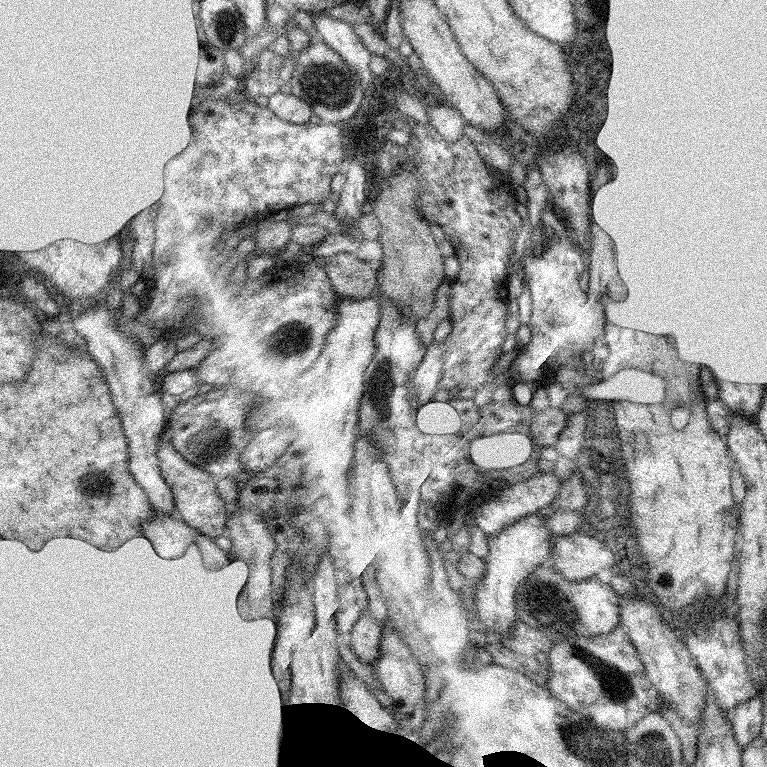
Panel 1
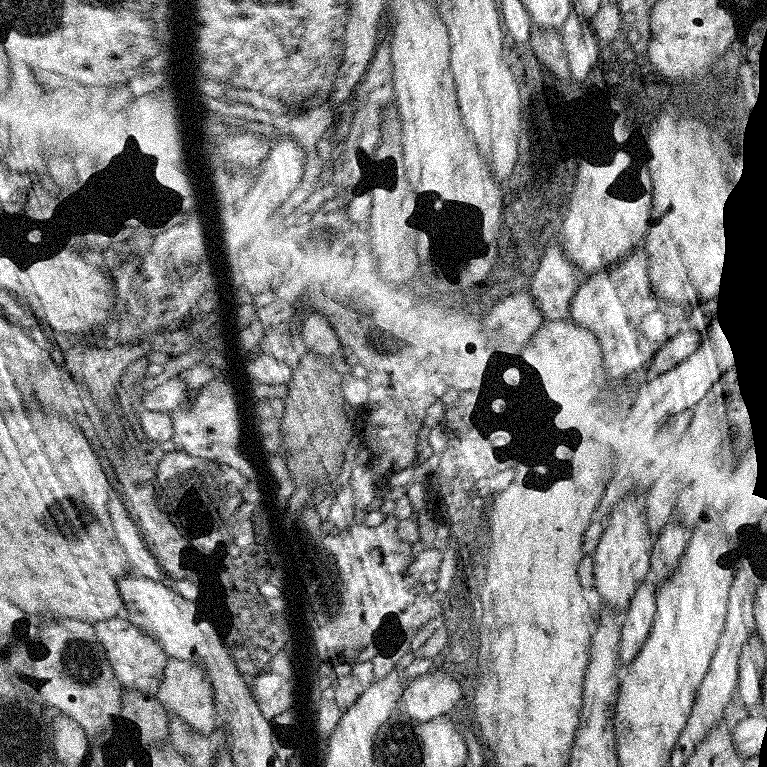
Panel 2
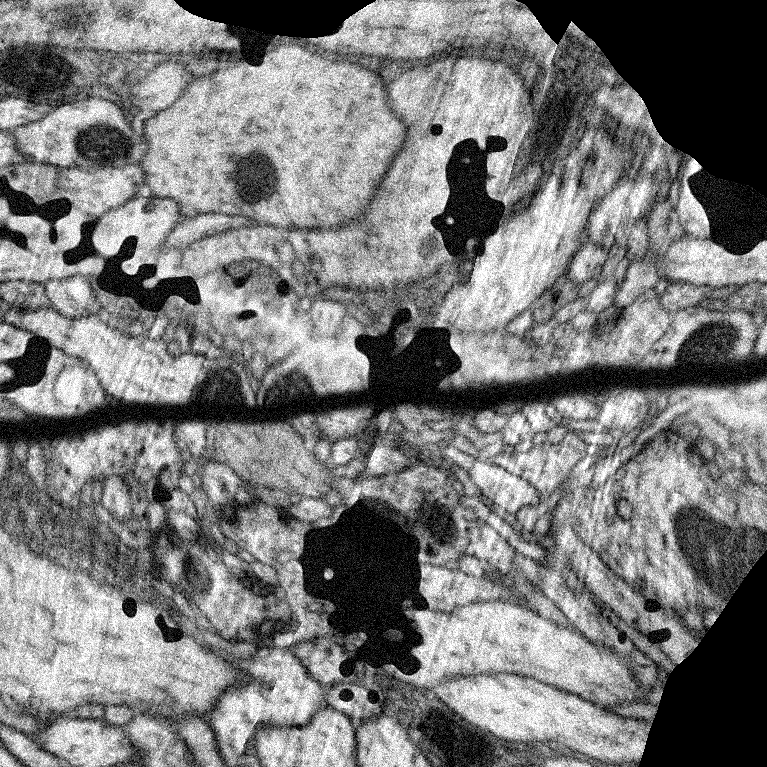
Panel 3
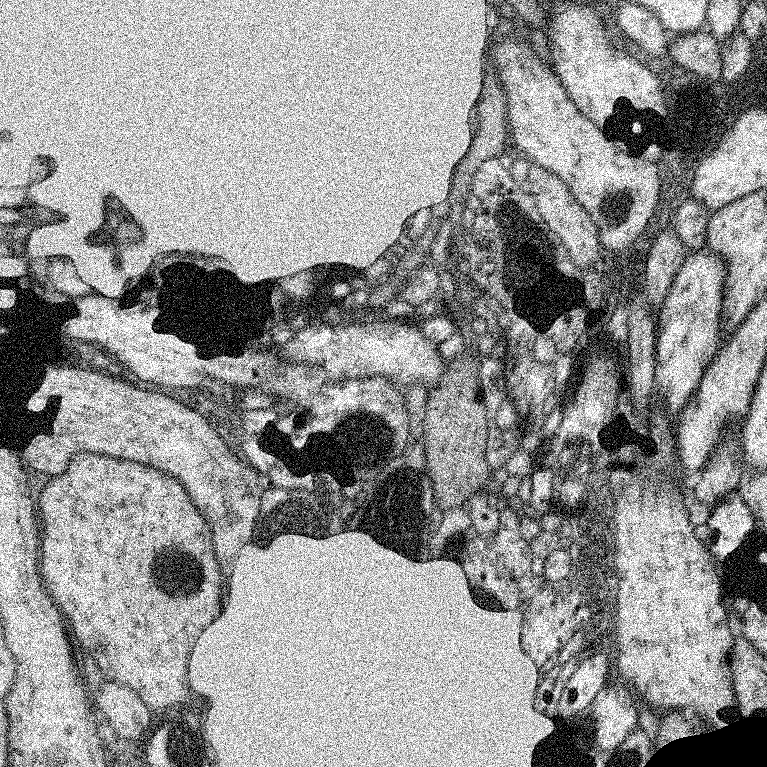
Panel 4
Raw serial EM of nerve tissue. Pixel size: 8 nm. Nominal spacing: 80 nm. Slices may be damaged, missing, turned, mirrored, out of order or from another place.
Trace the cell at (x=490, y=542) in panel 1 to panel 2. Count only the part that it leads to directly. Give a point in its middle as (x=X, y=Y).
(x=349, y=756)

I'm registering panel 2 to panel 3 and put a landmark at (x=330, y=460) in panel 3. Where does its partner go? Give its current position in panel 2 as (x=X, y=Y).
(x=290, y=377)

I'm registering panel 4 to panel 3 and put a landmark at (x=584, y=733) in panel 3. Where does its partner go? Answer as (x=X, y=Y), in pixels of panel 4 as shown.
(x=584, y=35)

